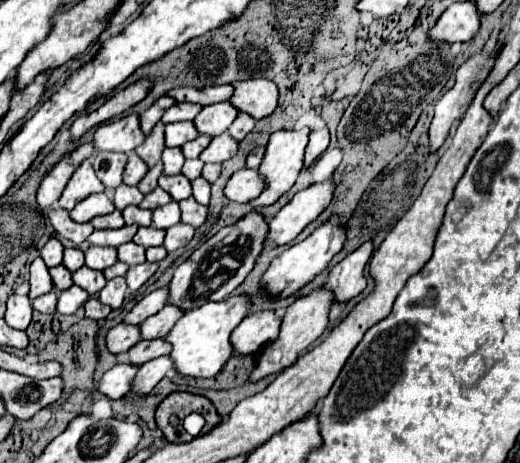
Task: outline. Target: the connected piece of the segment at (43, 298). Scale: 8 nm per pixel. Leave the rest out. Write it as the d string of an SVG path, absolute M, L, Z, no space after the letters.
M46 293L46 295L40 295L38 299L32 301L32 307L40 313L56 313L56 293Z

